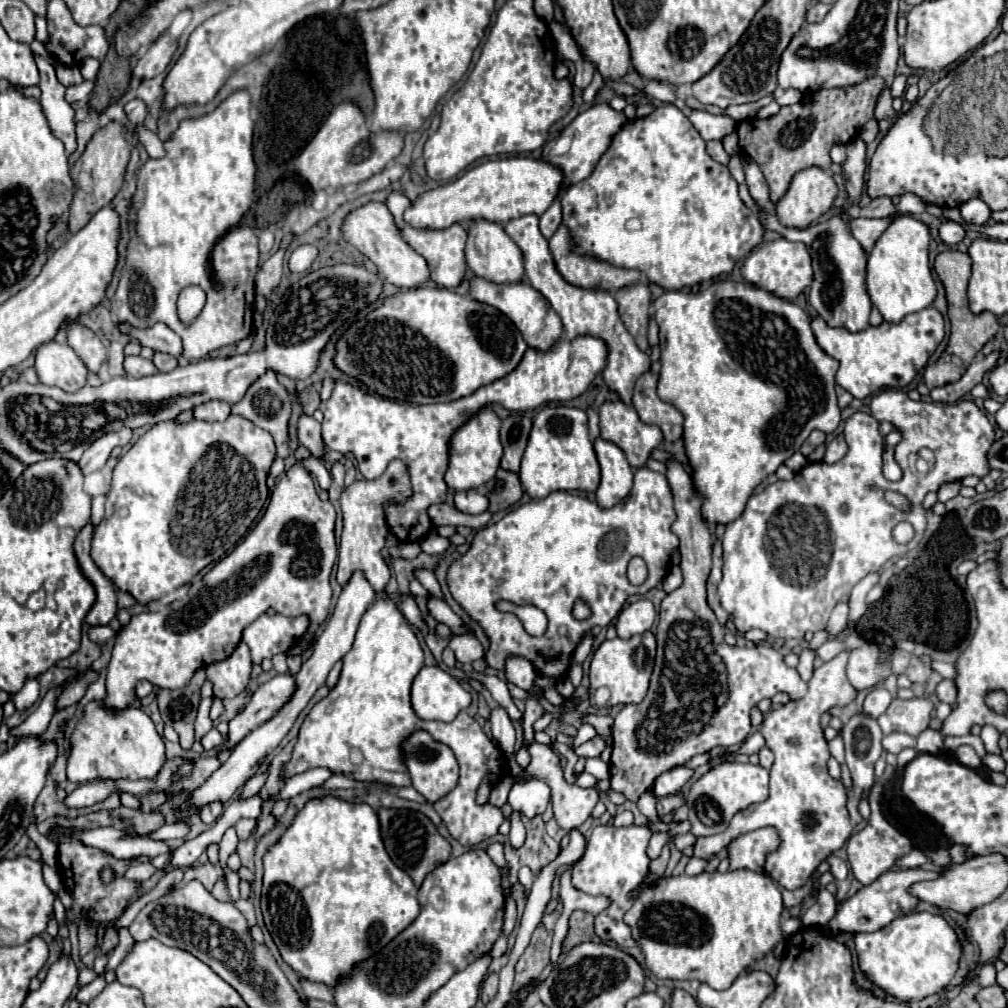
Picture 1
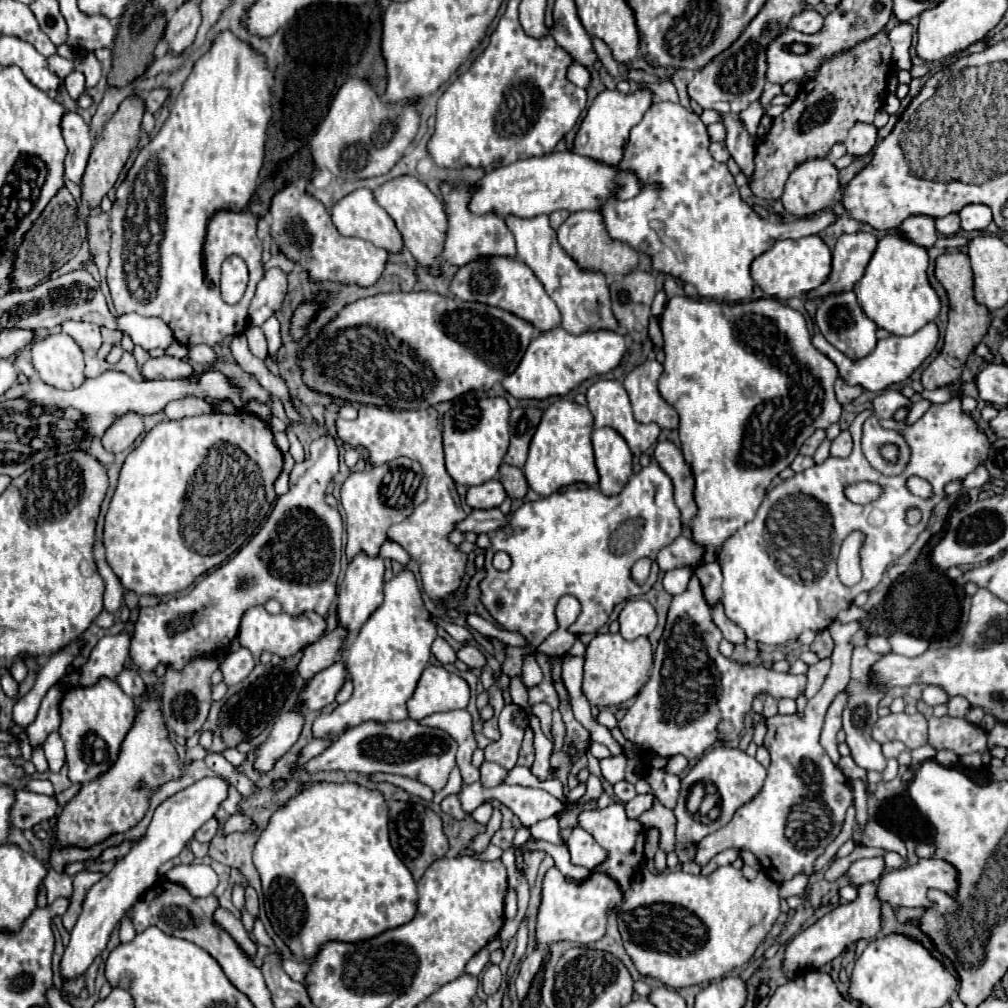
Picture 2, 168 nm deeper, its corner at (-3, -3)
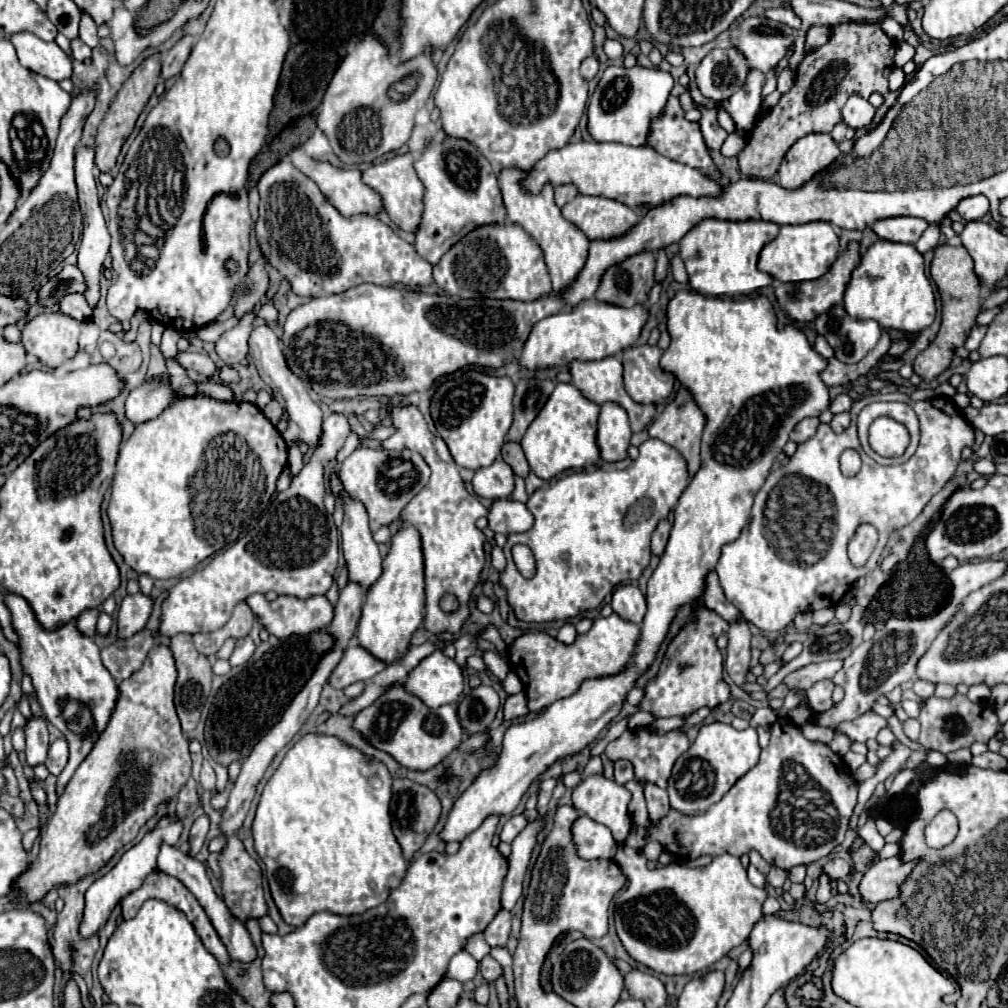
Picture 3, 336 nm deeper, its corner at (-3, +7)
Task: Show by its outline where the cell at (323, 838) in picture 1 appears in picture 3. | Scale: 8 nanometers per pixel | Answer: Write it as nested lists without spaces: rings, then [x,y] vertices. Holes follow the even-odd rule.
[[[307,733],[287,751],[285,759],[275,769],[275,773],[271,775],[271,779],[267,781],[267,785],[261,793],[261,799],[257,805],[257,815],[253,821],[255,849],[267,867],[267,879],[269,879],[271,895],[273,895],[285,923],[289,923],[293,927],[301,927],[301,923],[305,923],[305,919],[309,919],[309,915],[313,915],[317,911],[333,911],[339,915],[363,913],[365,909],[371,909],[371,907],[377,907],[379,903],[383,903],[389,897],[389,891],[401,885],[405,871],[407,871],[407,863],[405,863],[405,859],[401,855],[401,847],[399,847],[399,843],[391,831],[389,801],[391,801],[391,775],[389,775],[387,767],[381,761],[367,759],[365,755],[361,755],[361,751],[357,751],[355,747],[349,747],[347,743],[341,743],[341,739],[337,739],[333,735]]]

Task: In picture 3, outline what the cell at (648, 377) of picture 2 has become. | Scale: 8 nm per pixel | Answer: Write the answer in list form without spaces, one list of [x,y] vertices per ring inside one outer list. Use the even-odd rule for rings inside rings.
[[[639,345],[623,349],[625,389],[637,403],[663,403],[675,385],[675,375],[659,367],[663,349],[657,345]]]

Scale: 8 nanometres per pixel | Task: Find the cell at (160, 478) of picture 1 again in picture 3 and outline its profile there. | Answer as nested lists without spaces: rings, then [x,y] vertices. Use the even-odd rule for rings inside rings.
[[[201,395],[183,397],[175,403],[171,403],[157,419],[137,425],[135,431],[131,433],[131,437],[121,445],[119,459],[117,459],[117,471],[115,471],[115,477],[111,483],[111,501],[109,501],[109,509],[107,509],[111,527],[113,527],[115,547],[125,557],[127,565],[131,569],[135,569],[139,575],[147,573],[153,579],[179,577],[181,573],[193,569],[195,565],[199,565],[203,559],[207,559],[215,551],[235,543],[241,537],[241,533],[249,527],[249,523],[267,509],[267,505],[275,493],[277,477],[281,475],[285,465],[287,465],[287,445],[285,445],[281,433],[269,423],[269,419],[261,413],[259,407],[255,407],[253,403],[241,403],[241,401],[225,403],[225,401],[217,401],[217,399],[201,397]]]

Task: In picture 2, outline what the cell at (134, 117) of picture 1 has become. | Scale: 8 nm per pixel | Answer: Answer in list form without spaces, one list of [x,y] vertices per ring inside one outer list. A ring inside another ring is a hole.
[[[163,89],[151,91],[151,93],[145,97],[145,111],[149,111],[149,113],[159,111],[161,105],[165,103],[165,99],[167,99],[167,91],[163,91]]]

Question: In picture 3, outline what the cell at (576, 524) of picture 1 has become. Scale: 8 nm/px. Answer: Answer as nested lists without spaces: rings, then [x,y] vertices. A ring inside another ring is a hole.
[[[649,437],[639,445],[639,457],[625,469],[579,471],[565,475],[549,487],[537,489],[527,501],[527,509],[535,515],[535,525],[525,533],[509,535],[507,545],[503,547],[507,567],[501,573],[501,585],[507,589],[507,599],[517,619],[535,623],[571,619],[579,611],[597,609],[605,595],[609,595],[613,585],[637,579],[645,565],[649,565],[649,539],[653,529],[677,505],[687,483],[689,473],[685,467],[685,459],[681,459],[681,453],[661,439]],[[517,543],[525,543],[531,547],[531,551],[535,551],[537,573],[533,579],[525,579],[513,563],[511,549]]]

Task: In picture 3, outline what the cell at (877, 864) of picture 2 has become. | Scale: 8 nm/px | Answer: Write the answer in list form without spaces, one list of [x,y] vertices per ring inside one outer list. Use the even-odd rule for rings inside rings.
[[[831,859],[823,865],[823,873],[833,881],[845,879],[851,873],[851,865],[845,859]]]

